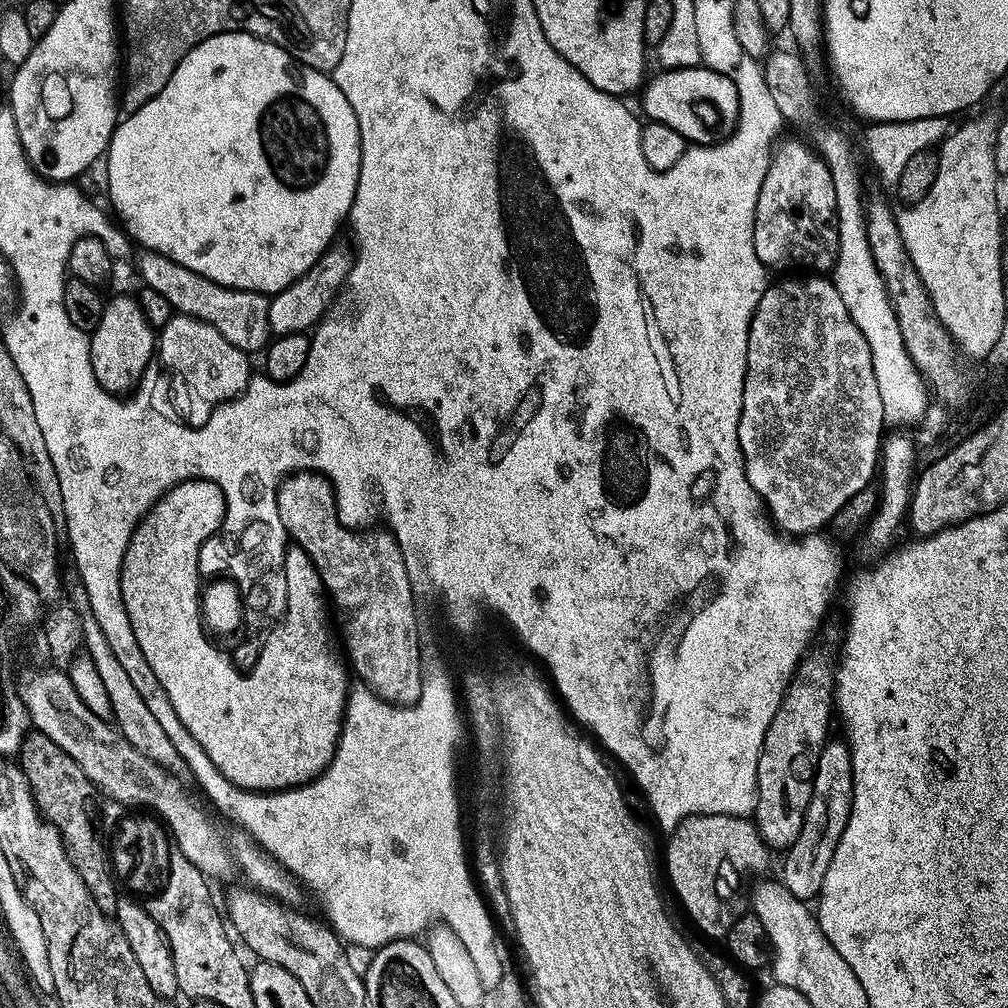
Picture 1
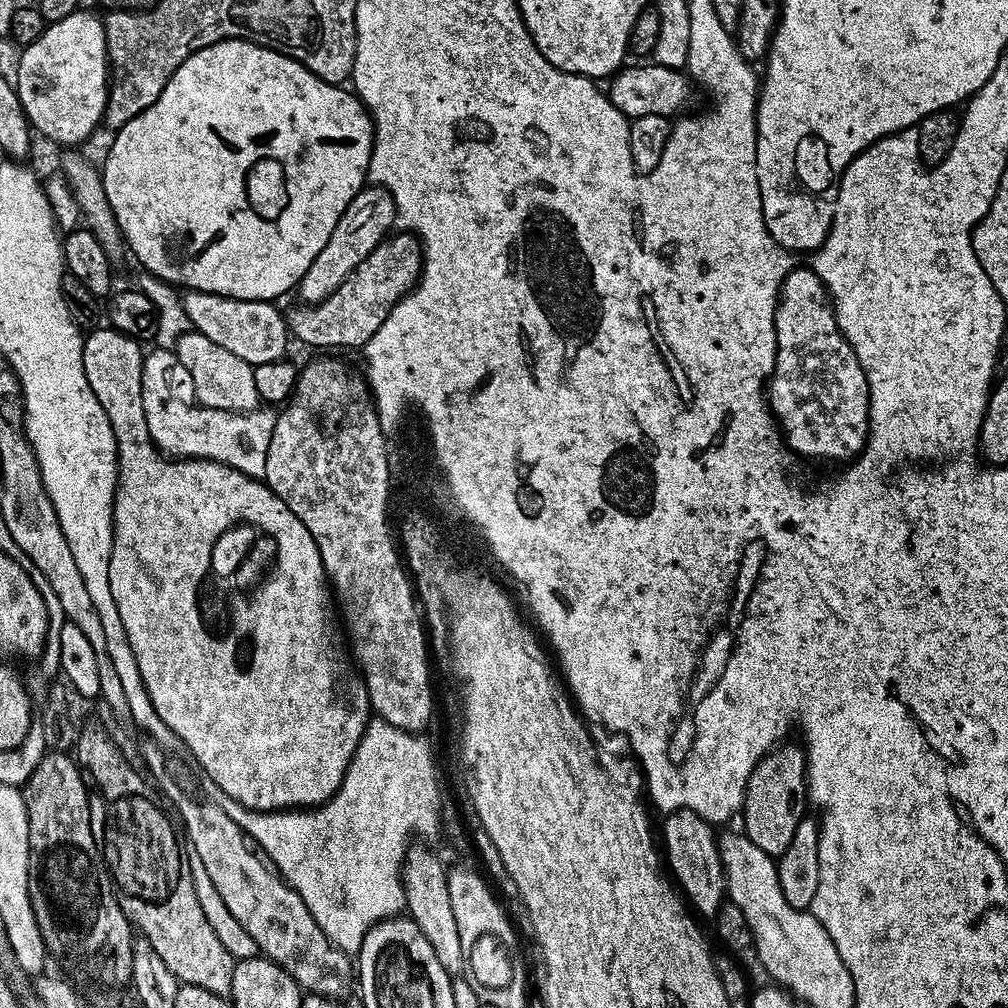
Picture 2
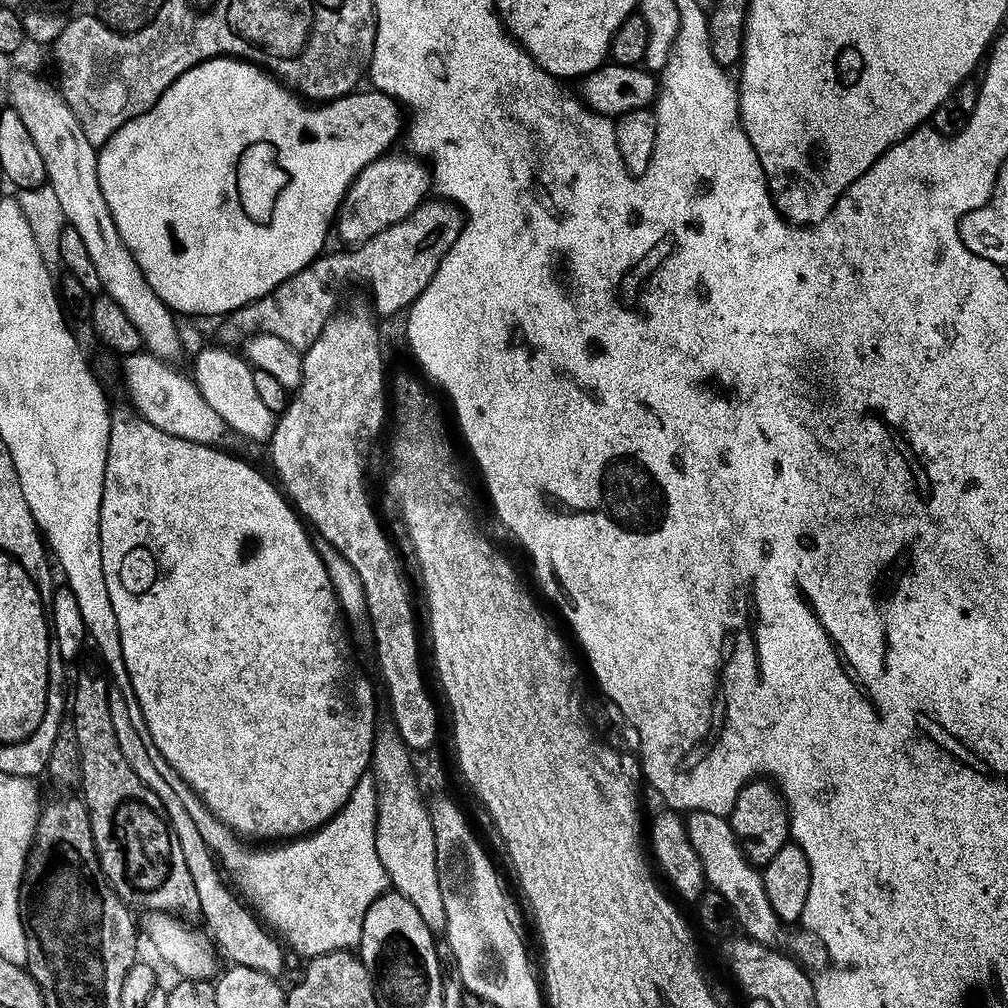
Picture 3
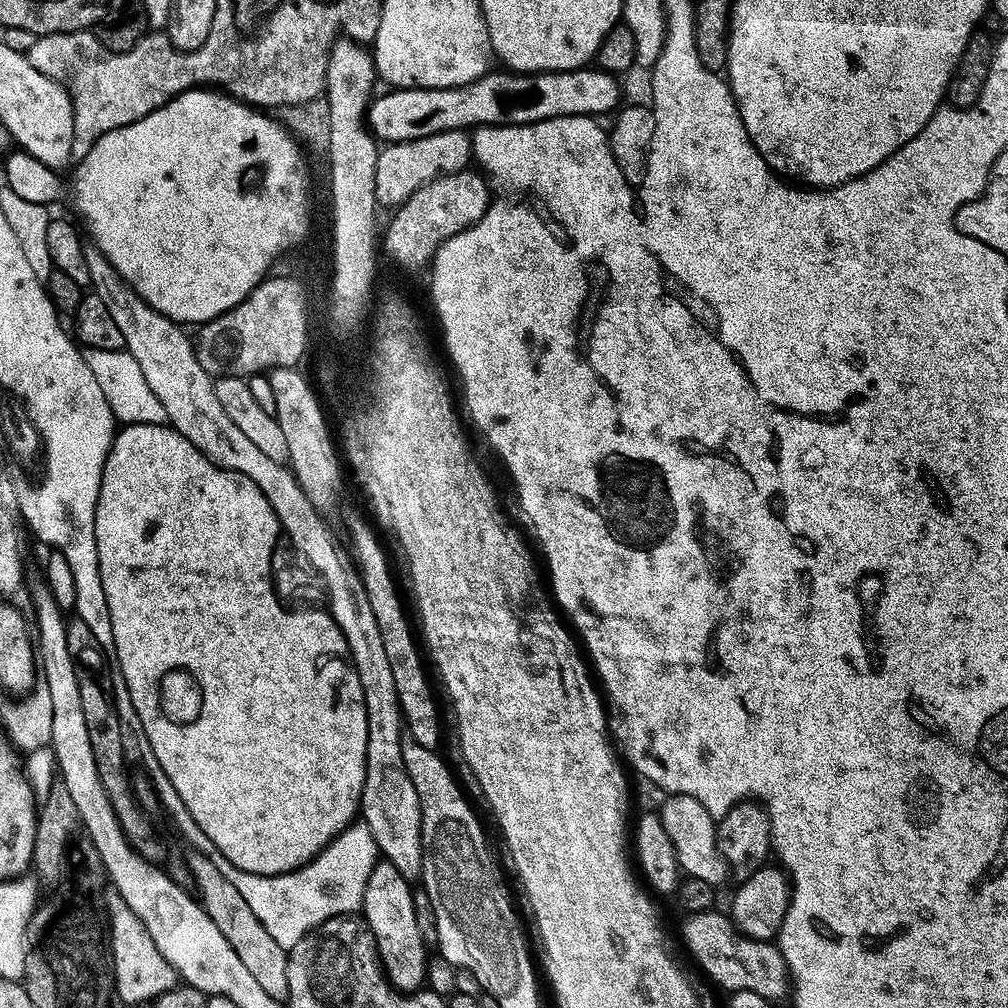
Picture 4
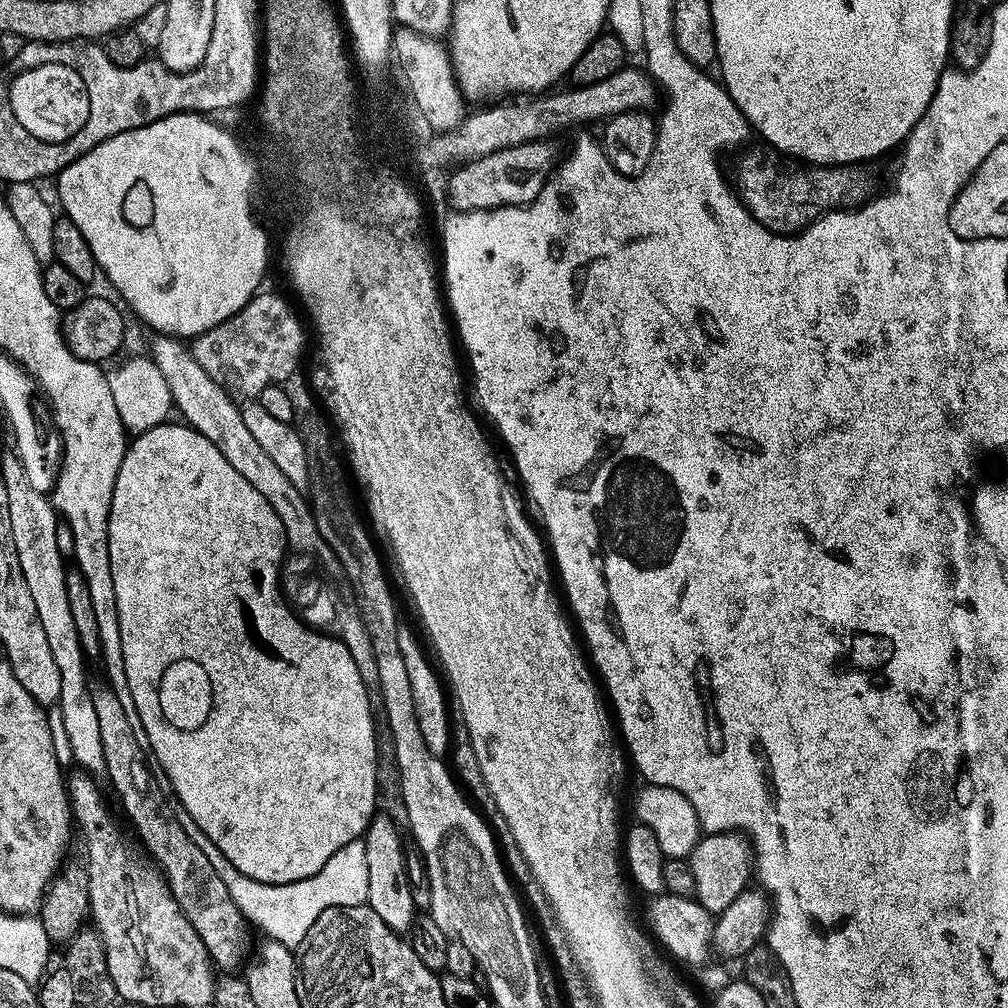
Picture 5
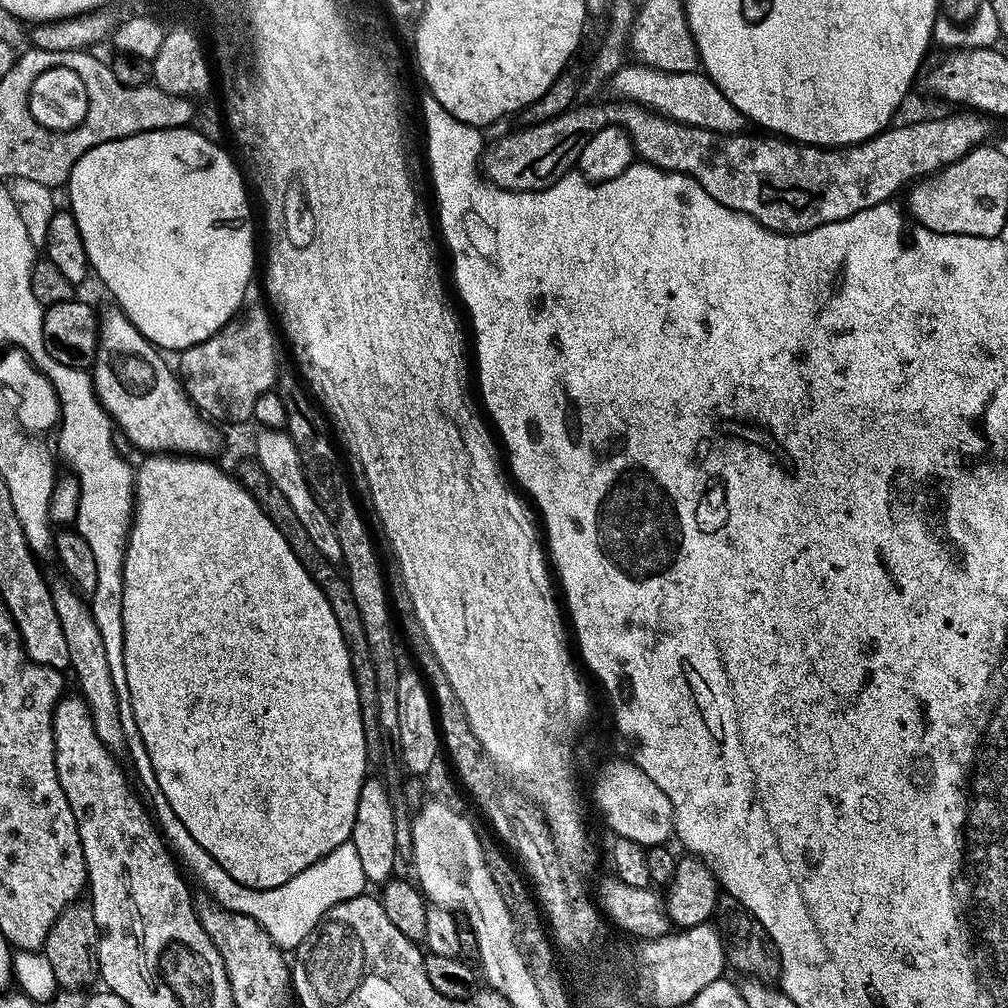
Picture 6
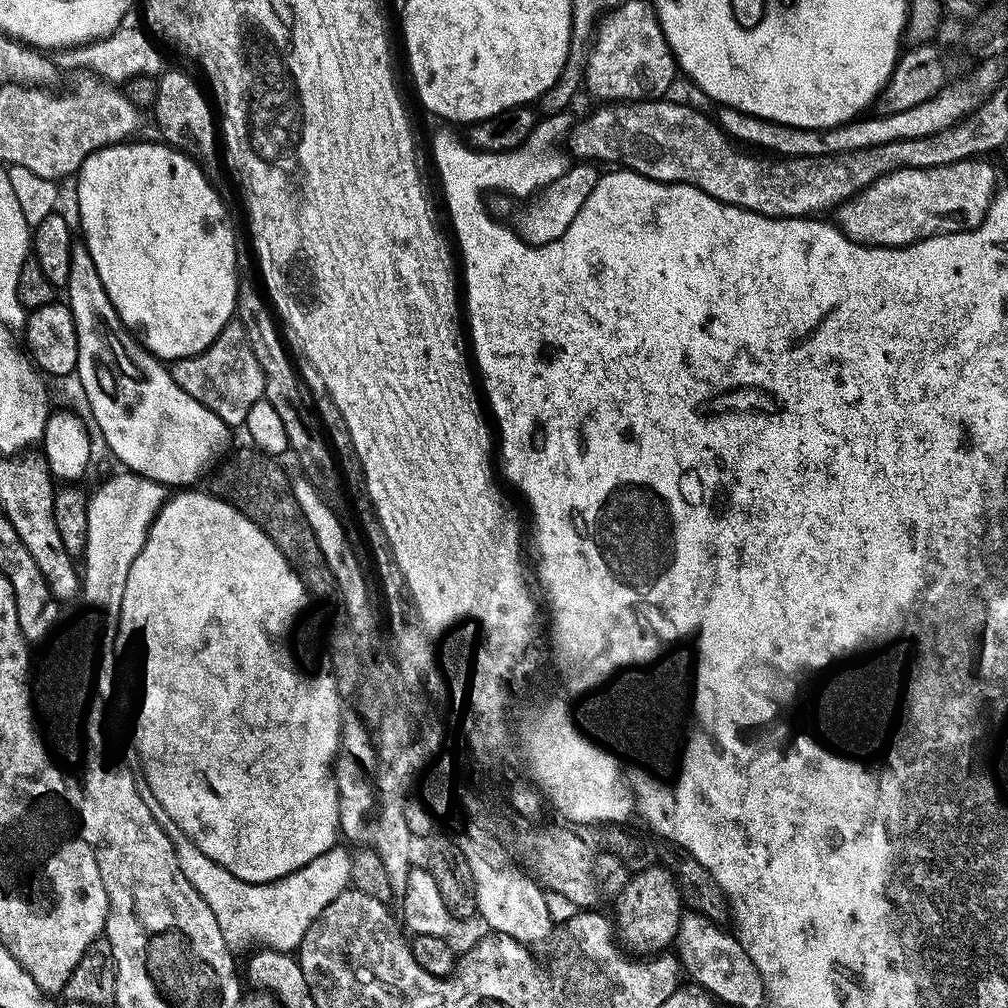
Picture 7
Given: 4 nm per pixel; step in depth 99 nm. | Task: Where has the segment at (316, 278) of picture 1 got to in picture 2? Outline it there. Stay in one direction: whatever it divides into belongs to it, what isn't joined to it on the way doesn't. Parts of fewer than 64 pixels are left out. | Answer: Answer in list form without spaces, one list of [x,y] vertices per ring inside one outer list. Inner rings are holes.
[[[379,186],[361,188],[350,202],[350,206],[346,206],[342,218],[338,218],[338,226],[334,226],[334,234],[330,234],[326,246],[322,246],[318,258],[310,262],[310,270],[306,270],[306,274],[301,278],[298,285],[298,293],[300,292],[301,298],[304,299],[301,301],[305,305],[310,305],[330,298],[330,294],[334,294],[334,290],[338,290],[338,286],[346,282],[349,274],[355,272],[356,267],[376,247],[384,243],[386,237],[393,231],[395,223],[396,207],[392,195]]]

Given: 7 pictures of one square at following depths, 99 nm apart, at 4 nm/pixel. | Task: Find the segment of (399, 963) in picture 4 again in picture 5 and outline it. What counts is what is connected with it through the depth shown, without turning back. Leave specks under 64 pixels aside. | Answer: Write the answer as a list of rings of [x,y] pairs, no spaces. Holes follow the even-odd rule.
[[[383,814],[373,816],[372,823],[368,825],[367,832],[362,837],[362,843],[366,850],[366,882],[368,883],[369,908],[386,922],[394,930],[407,929],[413,923],[414,907],[412,905],[408,885],[402,882],[404,877],[404,849],[402,837],[396,833],[392,820]]]

